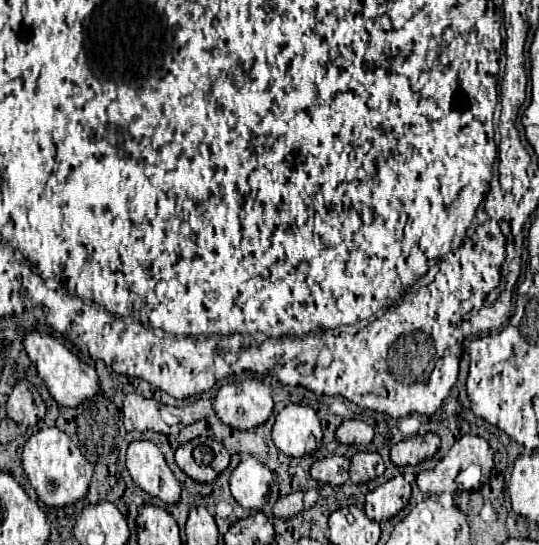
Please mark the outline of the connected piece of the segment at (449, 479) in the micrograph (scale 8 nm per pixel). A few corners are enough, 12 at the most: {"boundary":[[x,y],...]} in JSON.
{"boundary":[[483,437],[457,439],[433,471],[421,471],[425,493],[455,493],[469,463],[489,477],[493,449]]}

